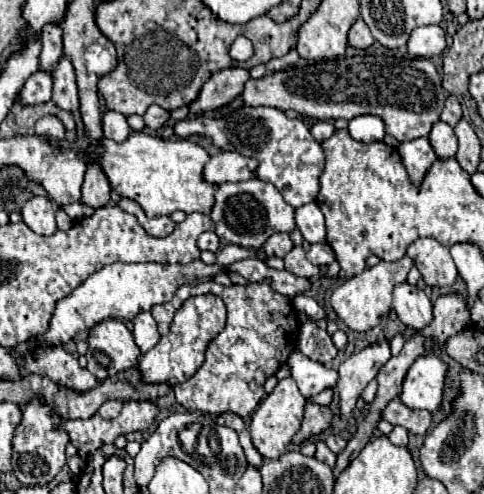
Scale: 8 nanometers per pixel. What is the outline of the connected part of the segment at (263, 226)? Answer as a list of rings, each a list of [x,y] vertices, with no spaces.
[[[249,179],[241,183],[223,183],[217,187],[215,205],[211,211],[211,221],[215,225],[215,233],[229,243],[235,243],[245,249],[261,249],[261,245],[279,231],[293,231],[293,207],[283,201],[281,193],[275,185],[265,183],[261,179]]]

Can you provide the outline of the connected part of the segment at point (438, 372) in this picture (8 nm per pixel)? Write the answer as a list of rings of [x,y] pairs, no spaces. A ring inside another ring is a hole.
[[[419,357],[407,371],[399,399],[409,409],[435,411],[441,405],[447,367],[437,357]]]

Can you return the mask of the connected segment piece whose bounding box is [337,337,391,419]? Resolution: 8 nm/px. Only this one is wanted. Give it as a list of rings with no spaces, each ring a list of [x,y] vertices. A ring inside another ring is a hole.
[[[377,339],[375,343],[367,345],[359,353],[353,353],[347,361],[339,367],[339,383],[337,393],[341,397],[341,417],[347,419],[355,407],[357,397],[367,387],[371,379],[377,377],[379,367],[383,367],[389,359],[389,343],[391,339]]]

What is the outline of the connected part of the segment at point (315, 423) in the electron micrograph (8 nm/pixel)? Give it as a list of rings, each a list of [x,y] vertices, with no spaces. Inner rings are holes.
[[[307,403],[305,405],[305,419],[301,423],[301,429],[297,431],[297,435],[293,437],[293,443],[303,443],[305,439],[319,435],[321,431],[325,431],[331,423],[331,411],[329,407],[317,405],[317,403]]]

